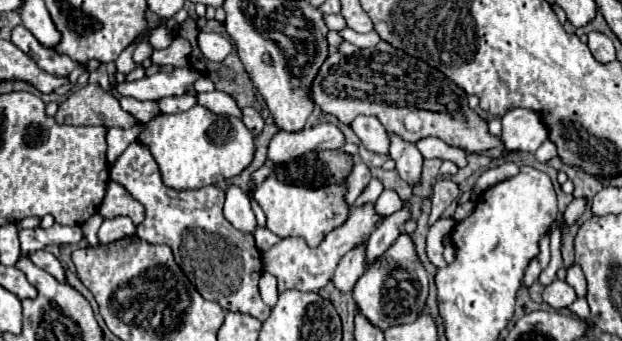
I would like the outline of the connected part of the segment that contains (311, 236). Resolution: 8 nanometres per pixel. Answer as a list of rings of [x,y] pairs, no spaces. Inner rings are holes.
[[[270,174],[256,190],[254,200],[266,214],[266,228],[276,236],[300,236],[306,240],[308,246],[318,246],[328,232],[342,226],[352,210],[346,202],[346,186],[332,184],[322,188],[308,188],[308,186],[292,186],[280,182],[274,174]]]

